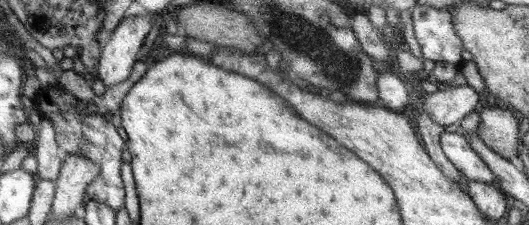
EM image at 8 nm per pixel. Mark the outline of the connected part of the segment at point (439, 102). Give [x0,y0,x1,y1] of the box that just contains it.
[423,85,479,126]

